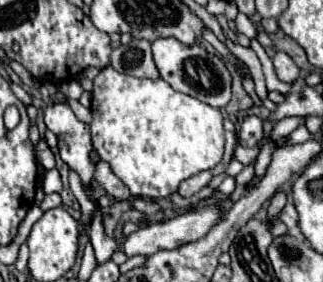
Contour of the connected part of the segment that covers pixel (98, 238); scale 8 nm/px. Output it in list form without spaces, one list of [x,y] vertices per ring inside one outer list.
[[[97,213],[97,215],[93,217],[93,221],[91,221],[91,233],[89,233],[89,239],[91,239],[91,243],[93,243],[95,257],[97,257],[97,263],[99,263],[99,265],[111,261],[113,253],[119,249],[119,243],[103,233],[101,213]]]

